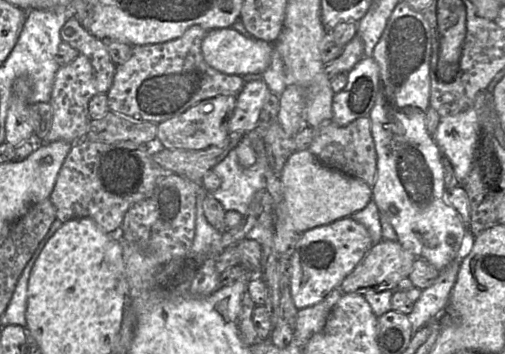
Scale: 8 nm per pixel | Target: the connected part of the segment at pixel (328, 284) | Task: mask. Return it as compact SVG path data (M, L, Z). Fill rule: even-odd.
M352 217L310 229L303 234L291 257L290 294L300 310L321 302L359 265L374 246L368 230Z

